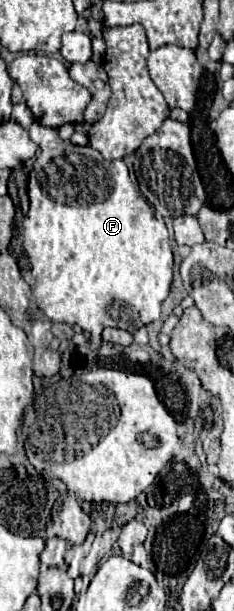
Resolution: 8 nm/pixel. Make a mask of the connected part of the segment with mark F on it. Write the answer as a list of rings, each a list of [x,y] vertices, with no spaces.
[[[33,122],[29,128],[29,134],[33,134],[33,142],[39,144],[41,154],[33,164],[33,170],[29,174],[29,200],[31,200],[31,208],[22,222],[22,244],[31,264],[31,274],[35,276],[35,302],[37,306],[45,312],[47,318],[51,318],[53,322],[65,322],[65,324],[77,324],[83,328],[83,332],[89,341],[92,350],[97,350],[102,342],[101,332],[107,326],[113,328],[121,328],[127,332],[135,332],[141,326],[147,326],[155,320],[161,318],[161,304],[163,300],[169,296],[171,290],[171,282],[173,282],[173,250],[169,246],[169,234],[163,222],[159,222],[151,210],[151,206],[147,204],[147,200],[143,198],[143,194],[133,186],[131,178],[129,178],[129,170],[125,166],[123,160],[105,160],[97,150],[93,150],[91,146],[75,146],[67,140],[61,140],[55,128],[47,128],[41,126],[39,122]]]

